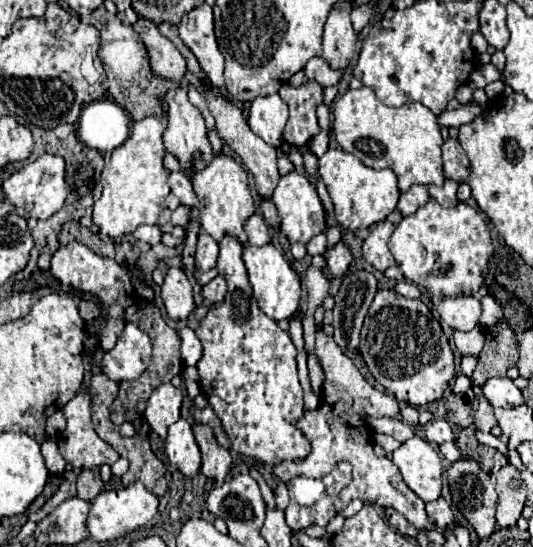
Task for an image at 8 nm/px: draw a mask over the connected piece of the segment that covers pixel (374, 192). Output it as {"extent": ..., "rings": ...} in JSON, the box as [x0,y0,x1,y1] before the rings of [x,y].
{"extent":[319,148,399,230],"rings":[[[335,148],[327,150],[319,158],[319,174],[327,186],[327,192],[333,200],[335,206],[335,220],[343,228],[359,230],[359,228],[369,228],[381,220],[385,220],[397,206],[399,200],[399,188],[397,188],[397,176],[385,168],[385,170],[375,170],[369,166],[363,166],[357,156]]]}

